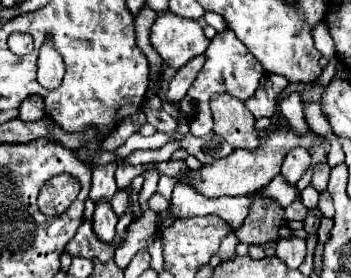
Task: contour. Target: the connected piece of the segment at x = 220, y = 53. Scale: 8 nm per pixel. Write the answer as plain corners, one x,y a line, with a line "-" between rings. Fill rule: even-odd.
226,30
226,32
216,34
206,50
206,64
188,90
188,96
196,104
196,114
190,120
190,132
194,136
204,136
204,134
212,132
212,112
208,106
210,96
214,96
218,92
226,92
226,94
232,94
244,102
256,92
262,76
264,76
262,66
258,64
258,60
254,60
254,56
250,56
248,48
234,36
234,32

